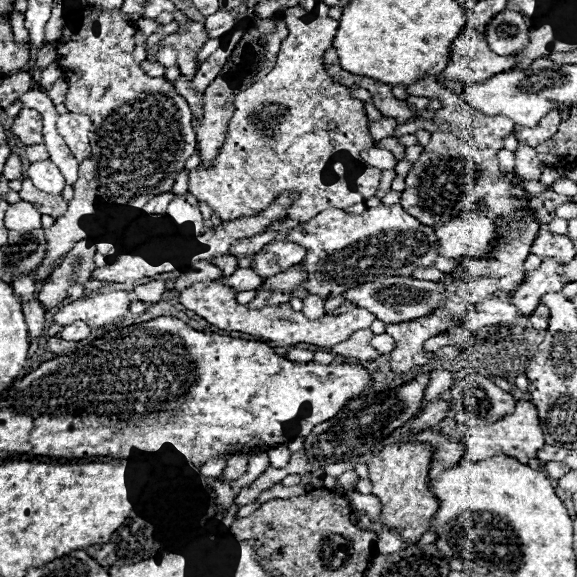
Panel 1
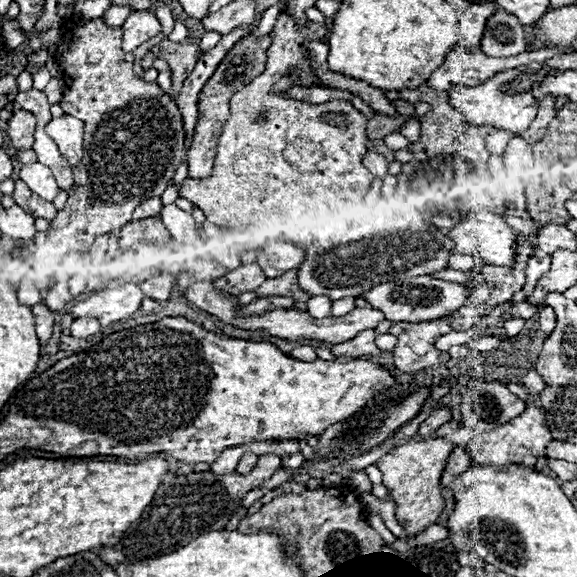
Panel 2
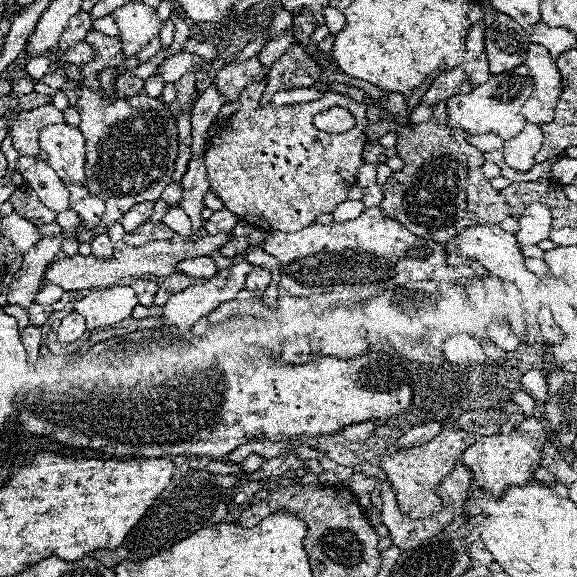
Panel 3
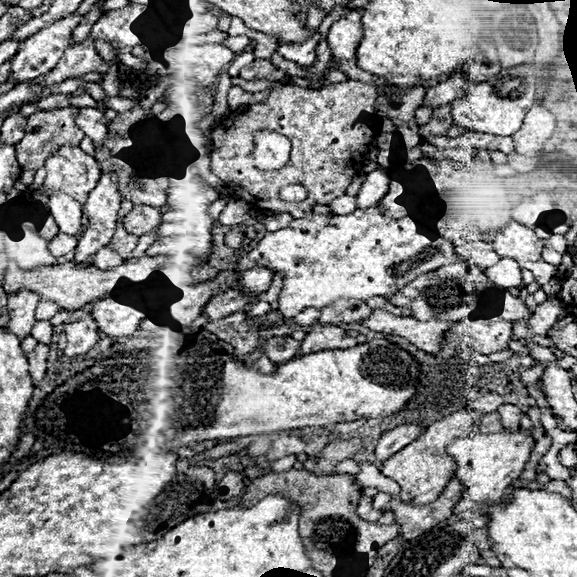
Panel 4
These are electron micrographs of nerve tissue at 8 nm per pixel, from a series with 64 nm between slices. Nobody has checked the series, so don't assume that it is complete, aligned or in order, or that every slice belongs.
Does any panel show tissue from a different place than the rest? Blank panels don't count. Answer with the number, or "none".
none

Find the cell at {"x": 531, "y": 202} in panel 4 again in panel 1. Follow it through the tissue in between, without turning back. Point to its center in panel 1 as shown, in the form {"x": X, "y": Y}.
{"x": 556, "y": 247}

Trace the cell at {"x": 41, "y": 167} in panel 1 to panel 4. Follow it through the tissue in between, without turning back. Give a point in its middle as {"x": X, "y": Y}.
{"x": 66, "y": 209}

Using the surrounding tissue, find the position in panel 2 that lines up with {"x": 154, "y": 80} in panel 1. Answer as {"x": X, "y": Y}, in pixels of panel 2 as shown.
{"x": 146, "y": 81}

